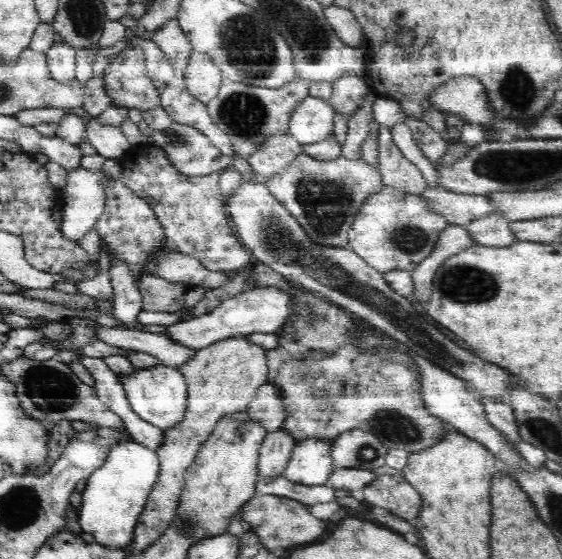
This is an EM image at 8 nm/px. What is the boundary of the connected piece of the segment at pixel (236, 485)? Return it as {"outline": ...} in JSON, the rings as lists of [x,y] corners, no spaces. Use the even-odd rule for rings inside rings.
{"outline":[[[247,409],[218,421],[207,441],[202,443],[194,463],[184,473],[179,507],[175,513],[184,535],[197,541],[227,531],[233,515],[255,493],[255,482],[259,478],[259,451],[267,434],[261,423],[251,420]]]}

